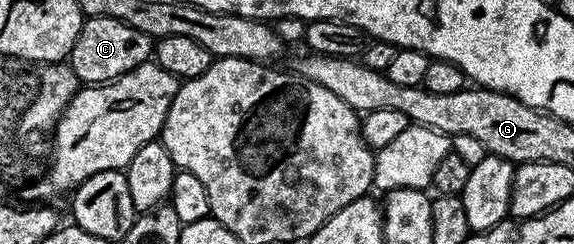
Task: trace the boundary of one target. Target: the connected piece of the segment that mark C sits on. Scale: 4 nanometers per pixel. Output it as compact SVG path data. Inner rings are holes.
M88 16L81 26L81 34L77 34L77 42L73 42L73 50L69 63L75 77L84 85L110 84L118 76L124 76L137 66L148 63L153 56L152 37L141 30L133 30L133 26L125 26L125 22L117 22L117 18L104 16Z

